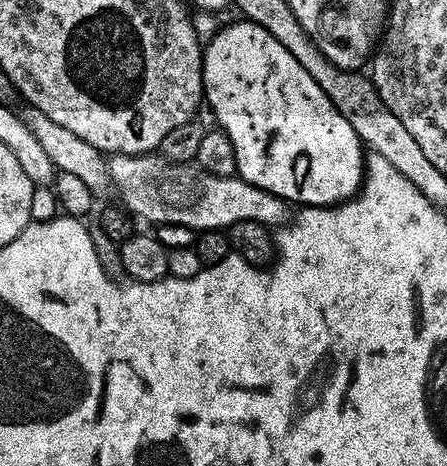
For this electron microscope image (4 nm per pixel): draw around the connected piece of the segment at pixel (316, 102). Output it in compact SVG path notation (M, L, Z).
M236 18L233 24L228 24L221 32L213 34L212 41L209 44L207 41L203 45L202 55L204 57L203 99L218 125L219 131L224 132L226 138L230 138L230 146L234 146L236 175L241 180L250 182L270 194L279 196L289 205L307 206L309 208L327 208L329 204L341 204L341 202L349 200L351 196L355 196L359 192L360 185L364 182L366 152L354 130L354 126L350 126L350 122L346 122L346 118L342 118L342 114L338 114L334 102L330 102L327 94L318 86L318 82L314 82L314 78L310 78L310 74L306 74L306 70L300 65L298 58L294 58L294 54L290 54L290 50L286 50L286 46L282 46L282 42L278 42L278 38L274 38L274 34L270 34L270 30L266 30L260 24L255 24L252 20Z

